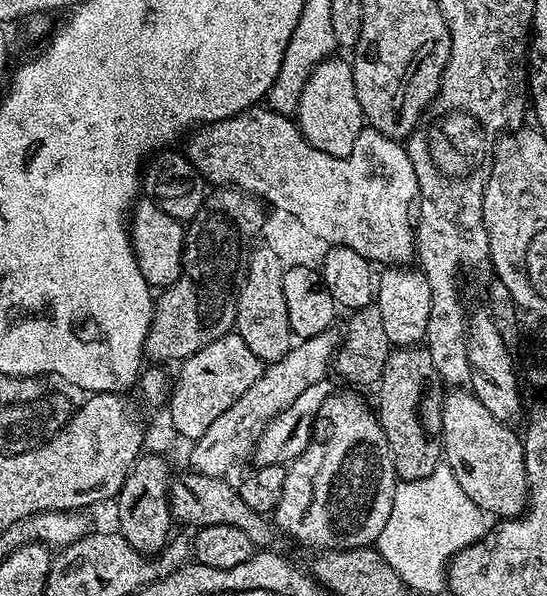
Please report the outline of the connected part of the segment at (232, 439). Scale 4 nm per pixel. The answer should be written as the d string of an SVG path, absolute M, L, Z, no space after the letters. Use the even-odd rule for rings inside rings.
M335 329L323 330L318 336L305 338L297 341L282 360L267 363L261 369L258 380L202 432L202 436L191 443L192 451L188 454L188 462L193 471L198 474L205 474L210 478L224 478L227 470L232 470L244 457L251 455L256 449L256 442L260 439L262 432L272 419L276 418L310 384L318 384L329 377L330 367L333 365L337 349L340 345L341 335L335 334Z

